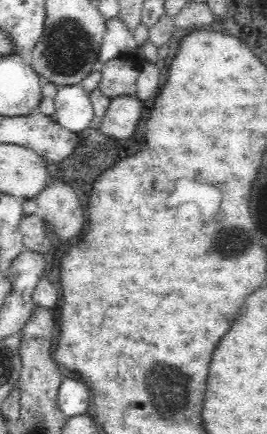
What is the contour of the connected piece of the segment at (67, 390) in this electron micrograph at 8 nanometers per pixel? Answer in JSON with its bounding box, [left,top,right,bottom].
[57,378,90,418]

